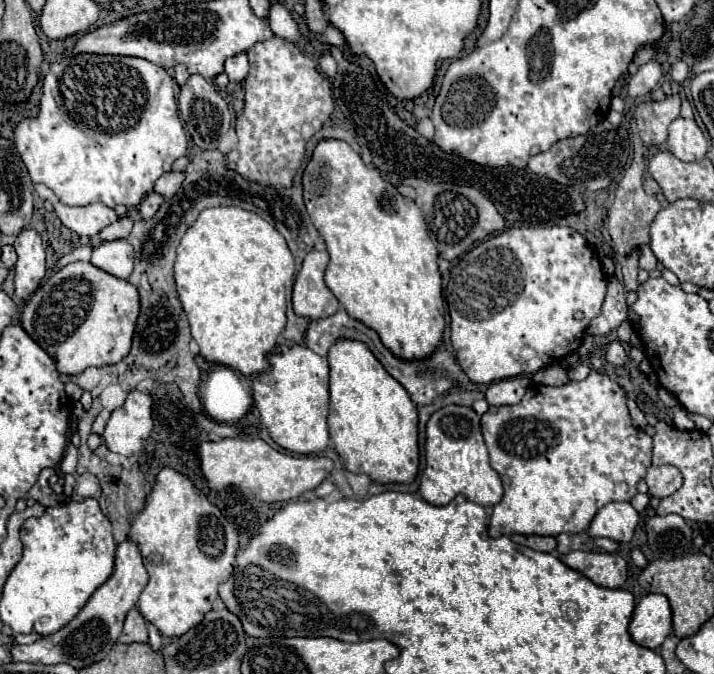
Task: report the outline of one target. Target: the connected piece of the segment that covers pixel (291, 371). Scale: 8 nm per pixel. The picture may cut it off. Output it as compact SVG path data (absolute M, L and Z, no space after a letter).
M293 346L287 354L271 354L269 362L271 362L271 368L267 372L257 375L252 381L253 400L255 400L255 406L261 414L261 424L269 430L271 438L285 450L291 450L295 454L323 452L329 444L329 432L327 432L329 364L327 364L327 358L315 354L307 346Z

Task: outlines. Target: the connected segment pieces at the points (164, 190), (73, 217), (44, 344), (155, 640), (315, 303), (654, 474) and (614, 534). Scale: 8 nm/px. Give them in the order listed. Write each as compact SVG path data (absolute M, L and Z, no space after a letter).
M165 172L157 182L155 182L155 192L163 194L165 198L171 198L183 184L183 172Z
M44 184L35 185L35 191L43 200L49 200L55 206L59 220L79 236L97 236L105 226L119 218L115 210L103 202L93 202L87 206L65 206Z
M73 262L49 276L27 300L21 314L21 326L57 362L57 370L61 374L75 376L89 366L117 364L131 352L139 308L139 290L129 280L119 280L117 276L95 268L91 262Z
M147 625L148 627L148 644L153 651L159 651L163 645L161 633L155 628L154 625Z
M311 250L295 278L293 286L293 310L299 316L317 320L327 318L339 310L339 302L323 282L329 254Z
M651 466L647 470L645 482L649 486L649 494L657 496L657 498L665 498L671 496L675 490L681 488L683 484L683 476L675 466Z
M609 502L593 518L587 534L597 538L611 538L615 542L629 542L639 522L637 510L629 502Z

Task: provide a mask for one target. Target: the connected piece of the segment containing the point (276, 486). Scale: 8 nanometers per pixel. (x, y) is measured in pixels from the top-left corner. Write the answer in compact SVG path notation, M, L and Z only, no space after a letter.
M223 438L219 442L203 442L199 444L199 466L201 472L209 484L211 490L223 490L227 486L239 488L241 492L251 492L251 494L261 494L263 502L287 502L293 498L299 498L303 492L313 490L319 486L331 472L333 462L323 456L291 456L283 454L275 448L271 448L267 442L261 438L255 440L235 440L235 438Z

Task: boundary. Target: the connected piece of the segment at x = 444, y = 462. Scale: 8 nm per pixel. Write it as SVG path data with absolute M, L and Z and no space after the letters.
M443 406L431 414L427 422L425 470L421 474L419 494L433 506L449 504L457 494L467 496L481 506L495 506L503 496L499 474L489 466L487 446L483 442L479 416L467 406Z

